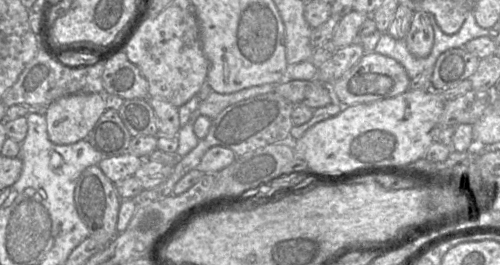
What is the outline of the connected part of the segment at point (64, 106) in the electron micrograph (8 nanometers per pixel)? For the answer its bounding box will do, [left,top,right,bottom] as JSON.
[45,92,105,145]

